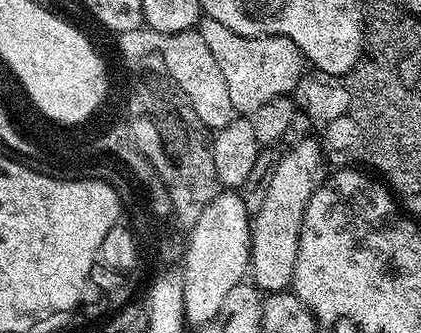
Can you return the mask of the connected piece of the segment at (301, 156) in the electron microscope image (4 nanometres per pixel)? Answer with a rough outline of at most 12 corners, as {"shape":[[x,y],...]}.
{"shape":[[315,136],[288,145],[251,218],[250,281],[291,286],[306,203],[326,169]]}

